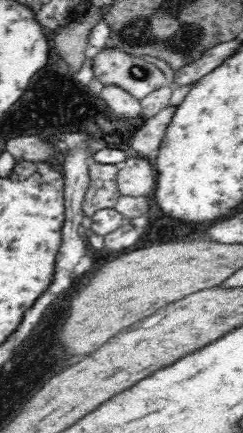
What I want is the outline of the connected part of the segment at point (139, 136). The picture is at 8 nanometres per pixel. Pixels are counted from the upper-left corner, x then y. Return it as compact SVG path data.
M169 104L155 116L146 119L142 126L137 129L130 141L133 150L138 152L138 156L151 158L156 154L175 110L176 107Z

